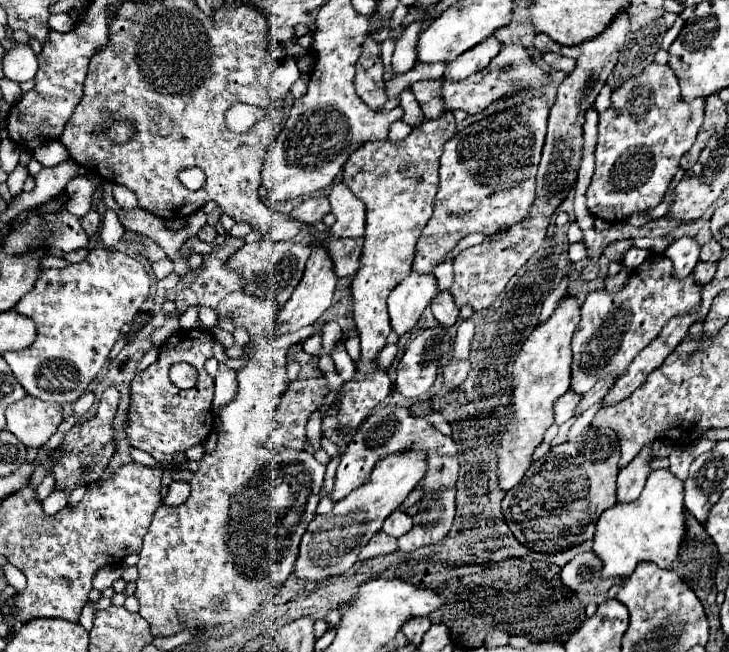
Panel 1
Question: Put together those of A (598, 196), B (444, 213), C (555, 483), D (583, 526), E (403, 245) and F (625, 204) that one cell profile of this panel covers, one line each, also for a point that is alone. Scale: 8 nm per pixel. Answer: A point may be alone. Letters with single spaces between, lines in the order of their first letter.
A F
B
C D
E

